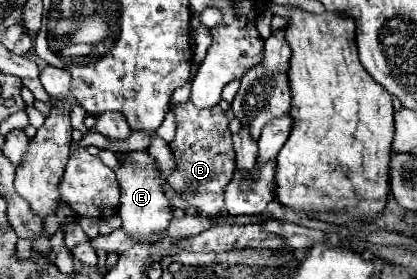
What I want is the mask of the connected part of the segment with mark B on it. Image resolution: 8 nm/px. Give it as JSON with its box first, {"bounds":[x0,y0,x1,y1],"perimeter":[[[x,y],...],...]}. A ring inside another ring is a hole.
{"bounds":[167,101,235,215],"perimeter":[[[191,101],[175,105],[173,115],[177,119],[177,135],[169,143],[177,163],[177,171],[167,177],[173,191],[197,213],[219,215],[223,211],[223,193],[235,171],[235,151],[229,131],[229,119],[225,111],[215,105],[209,109],[197,109]]]}

